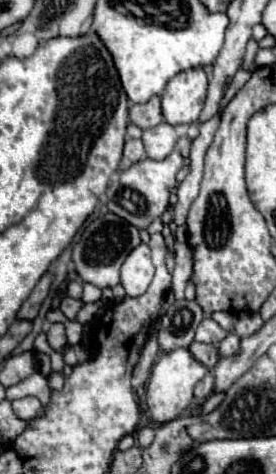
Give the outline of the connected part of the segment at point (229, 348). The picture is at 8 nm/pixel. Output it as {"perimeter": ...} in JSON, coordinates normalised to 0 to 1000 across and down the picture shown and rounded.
{"perimeter":[[[822,703],[822,711],[793,724],[793,749],[801,749],[801,753],[822,753],[822,749],[859,745],[859,741],[866,741],[866,724],[873,724],[866,707]]]}

